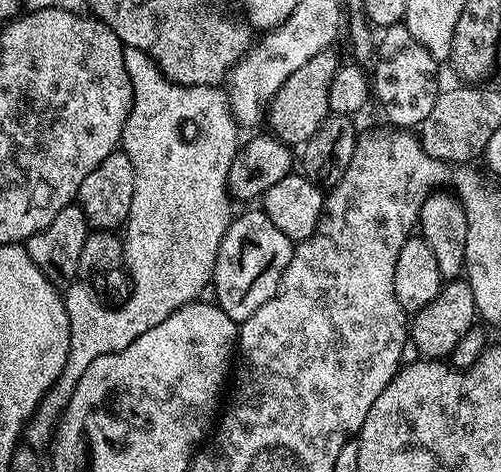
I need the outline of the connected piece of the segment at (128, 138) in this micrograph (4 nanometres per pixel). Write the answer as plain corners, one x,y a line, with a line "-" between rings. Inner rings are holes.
132,46
124,49
123,63
131,81
131,111
123,125
121,150
129,156
135,173
133,204
129,208
125,223
127,234
123,238
123,259
129,275
129,293
125,301
119,304
124,306
116,305
111,316
93,313
87,315
87,326
95,330
91,338
79,338
79,334
75,334
75,338
69,336
67,363
61,376
39,401
39,409
33,412
23,427
22,437
26,445
38,452
50,447
57,423
62,419
63,410
73,396
73,388
77,380
81,380
85,368
93,364
93,360
129,348
137,336
149,332
149,328
157,328
157,324
177,312
177,308
198,299
202,288
212,281
219,245
233,217
233,202
227,192
227,177
229,164
233,164
233,156
241,145
241,127
231,114
226,93
219,86
176,86
159,73
159,67
153,58

